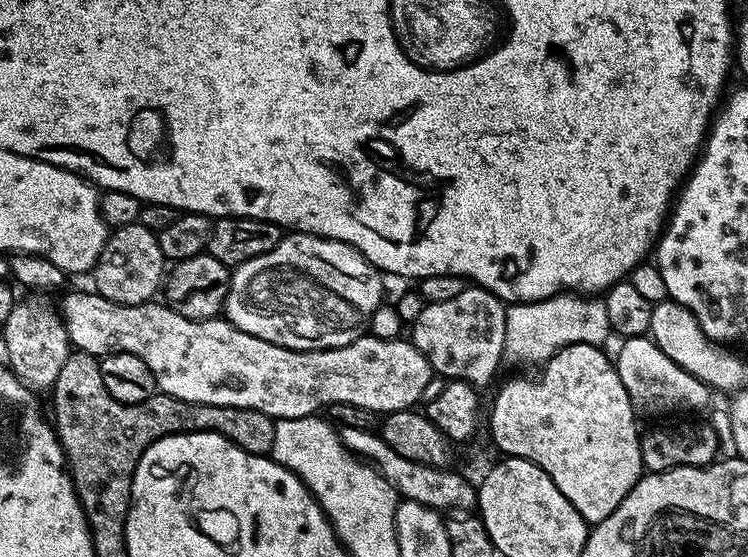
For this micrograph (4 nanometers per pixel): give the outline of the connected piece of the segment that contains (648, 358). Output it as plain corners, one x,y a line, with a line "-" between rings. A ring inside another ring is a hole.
629,336
619,343
620,349
614,352
616,373
622,378
622,386
626,386
626,394
630,394
630,402
637,413
649,412
656,416
659,412
676,412
679,408
704,408
711,402
713,389
666,358
651,336

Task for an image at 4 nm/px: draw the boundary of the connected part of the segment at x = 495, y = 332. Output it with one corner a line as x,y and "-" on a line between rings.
475,286
465,287
465,290
457,297
449,301
427,304
422,313
410,326
411,343
430,362
433,371
445,379
466,380
469,384
475,384
482,388
496,374
499,364
502,364
506,340
506,314
507,305
490,294
484,288

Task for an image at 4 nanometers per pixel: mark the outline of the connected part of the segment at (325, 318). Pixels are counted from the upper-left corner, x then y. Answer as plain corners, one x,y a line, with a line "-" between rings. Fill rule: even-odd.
288,232
278,242
278,246
274,246
274,250
266,250
266,254
258,254
258,258
250,258
250,262
242,262
237,268
231,269
231,273
232,281
230,282
230,290
228,291
228,298
224,303
223,310
223,315
228,323
233,324
234,327
246,334
254,334
254,338
262,338
266,342
274,342
283,348
293,348
303,352
313,352
319,348
337,348
338,346
353,344
359,336
365,335
374,310
378,310
378,306
385,303
386,300
386,296
384,296
385,277
380,269
375,268
361,252
354,250
346,242
327,240
321,236
311,236
305,232

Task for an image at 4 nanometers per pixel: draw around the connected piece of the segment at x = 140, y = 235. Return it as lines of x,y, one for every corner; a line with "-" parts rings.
139,222
115,229
104,244
94,269
95,291
110,302
147,304
161,291
166,280
166,261
157,233

